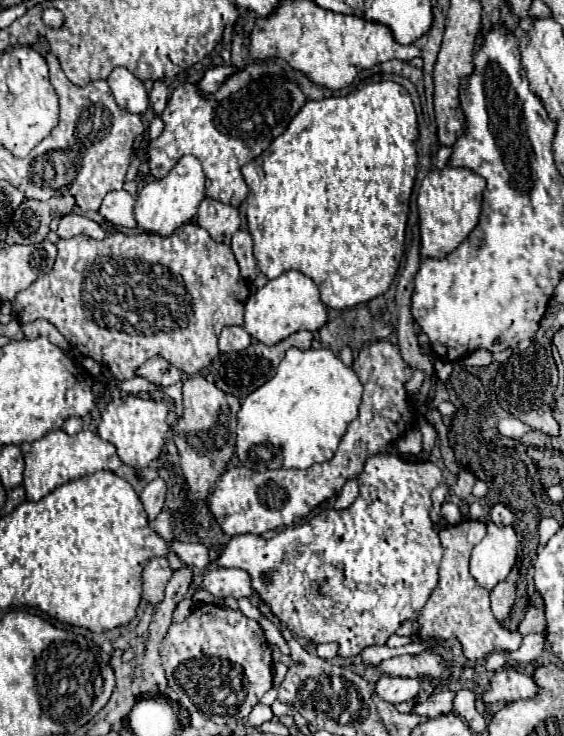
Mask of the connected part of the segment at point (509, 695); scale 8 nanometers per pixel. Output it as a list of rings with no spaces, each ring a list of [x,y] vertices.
[[[514,668],[500,670],[490,680],[490,690],[482,694],[482,700],[486,704],[490,702],[504,702],[512,704],[516,700],[528,700],[540,692],[540,686],[532,680],[532,676],[520,674]]]

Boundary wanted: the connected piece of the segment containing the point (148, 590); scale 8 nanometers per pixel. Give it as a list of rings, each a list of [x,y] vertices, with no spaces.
[[[152,558],[144,566],[142,588],[144,588],[144,598],[152,606],[164,598],[164,586],[168,584],[170,576],[172,576],[172,568],[166,558]]]

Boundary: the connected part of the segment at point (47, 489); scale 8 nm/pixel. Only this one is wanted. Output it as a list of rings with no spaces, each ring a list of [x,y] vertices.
[[[54,430],[46,434],[44,438],[22,446],[22,454],[26,460],[26,470],[24,470],[24,490],[28,500],[40,500],[46,494],[50,494],[54,488],[78,480],[82,476],[94,474],[98,470],[108,470],[116,472],[122,466],[122,460],[116,454],[116,448],[110,442],[104,442],[98,434],[90,430],[82,430],[74,436],[68,436],[62,430]]]

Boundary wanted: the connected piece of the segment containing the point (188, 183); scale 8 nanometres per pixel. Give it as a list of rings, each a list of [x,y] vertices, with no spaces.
[[[182,156],[176,166],[160,180],[150,180],[144,184],[142,190],[138,190],[136,198],[136,222],[142,230],[160,234],[160,236],[170,236],[178,226],[186,224],[198,210],[200,202],[204,200],[204,182],[206,176],[202,172],[200,160],[196,156]]]

